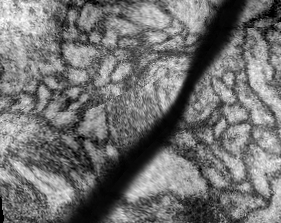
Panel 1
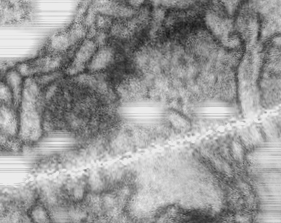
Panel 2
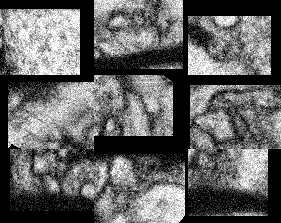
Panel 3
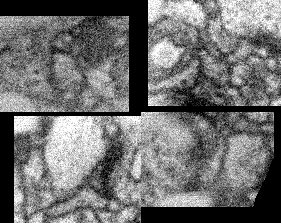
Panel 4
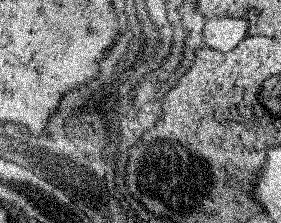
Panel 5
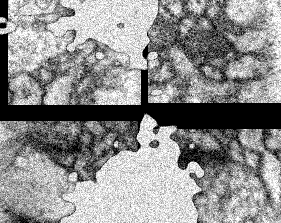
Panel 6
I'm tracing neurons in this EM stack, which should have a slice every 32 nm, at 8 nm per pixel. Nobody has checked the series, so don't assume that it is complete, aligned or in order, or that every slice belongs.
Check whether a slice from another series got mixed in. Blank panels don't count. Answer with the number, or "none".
5

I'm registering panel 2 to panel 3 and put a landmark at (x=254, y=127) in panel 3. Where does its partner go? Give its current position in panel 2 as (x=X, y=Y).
(x=245, y=189)

